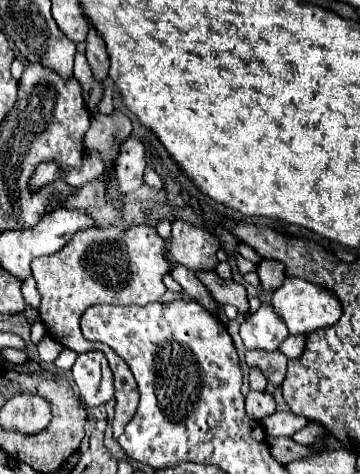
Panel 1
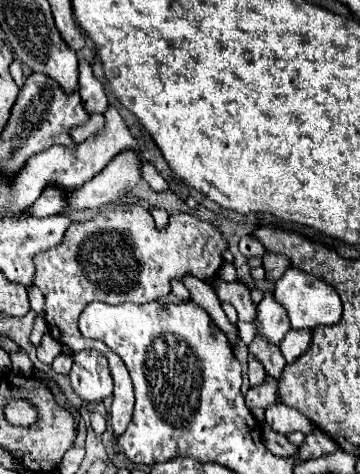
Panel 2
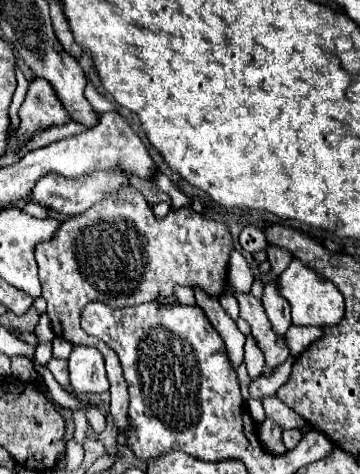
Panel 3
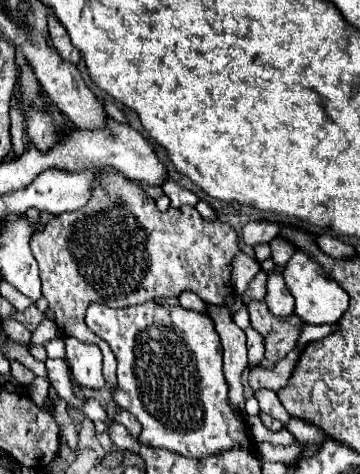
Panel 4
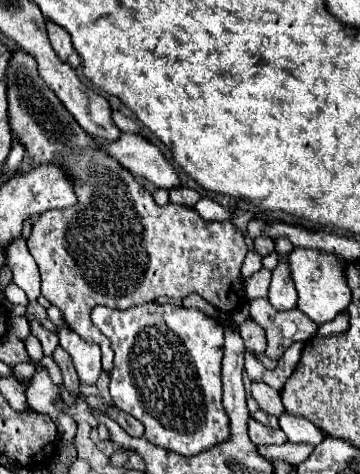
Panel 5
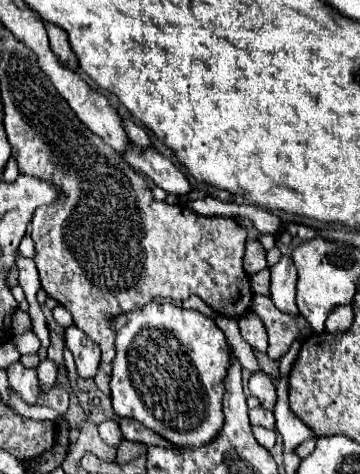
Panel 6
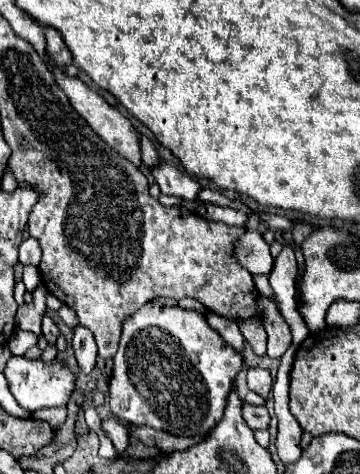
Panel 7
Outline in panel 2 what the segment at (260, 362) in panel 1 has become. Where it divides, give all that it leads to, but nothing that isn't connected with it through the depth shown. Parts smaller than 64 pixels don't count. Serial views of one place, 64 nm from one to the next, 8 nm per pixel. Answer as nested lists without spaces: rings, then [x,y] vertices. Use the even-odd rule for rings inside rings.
[[[256,336],[256,338],[252,340],[252,344],[248,346],[248,350],[250,350],[250,354],[254,354],[254,356],[264,364],[266,374],[268,374],[270,378],[280,378],[280,376],[282,376],[282,370],[284,370],[284,366],[286,366],[286,360],[284,360],[284,356],[282,356],[282,352],[280,352],[280,346],[270,344],[270,342],[268,342],[266,338],[262,338],[262,336]]]

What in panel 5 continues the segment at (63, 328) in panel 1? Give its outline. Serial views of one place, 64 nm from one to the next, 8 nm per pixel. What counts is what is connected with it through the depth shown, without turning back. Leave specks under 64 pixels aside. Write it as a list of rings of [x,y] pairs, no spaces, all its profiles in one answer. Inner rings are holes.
[[[12,50],[6,76],[8,76],[6,78],[8,122],[12,138],[24,146],[26,158],[32,166],[42,166],[42,164],[62,166],[68,178],[72,180],[74,194],[78,198],[78,202],[70,208],[44,212],[32,226],[32,234],[28,238],[28,250],[40,268],[42,296],[64,312],[64,320],[74,332],[78,332],[84,340],[100,344],[102,368],[106,374],[110,374],[112,370],[114,352],[110,348],[110,340],[90,320],[90,312],[94,306],[126,310],[132,306],[140,306],[144,302],[152,302],[162,296],[182,300],[192,292],[200,294],[222,314],[234,314],[246,304],[240,302],[244,288],[240,268],[248,248],[244,242],[244,234],[230,220],[224,222],[204,220],[194,208],[172,202],[168,202],[166,206],[158,206],[152,194],[144,188],[144,184],[136,180],[124,166],[120,166],[112,156],[108,156],[98,146],[98,142],[78,126],[72,114],[58,100],[58,96],[40,78],[36,60],[28,52]]]

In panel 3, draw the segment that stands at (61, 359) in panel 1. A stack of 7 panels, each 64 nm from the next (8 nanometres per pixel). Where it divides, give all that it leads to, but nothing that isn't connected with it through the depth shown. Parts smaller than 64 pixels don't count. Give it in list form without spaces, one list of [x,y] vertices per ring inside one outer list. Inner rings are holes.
[[[52,358],[52,360],[46,364],[46,368],[52,372],[52,376],[56,378],[56,382],[60,384],[60,388],[62,388],[64,392],[68,392],[72,398],[78,398],[76,392],[74,392],[72,386],[70,386],[70,380],[68,380],[68,360],[56,360],[56,358]]]

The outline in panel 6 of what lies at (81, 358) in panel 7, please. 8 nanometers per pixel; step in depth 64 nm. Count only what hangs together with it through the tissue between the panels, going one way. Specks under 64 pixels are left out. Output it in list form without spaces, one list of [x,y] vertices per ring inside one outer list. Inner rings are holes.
[[[70,326],[64,338],[66,346],[74,354],[76,370],[82,378],[94,378],[98,364],[100,364],[100,348],[94,340],[90,340],[78,326]]]

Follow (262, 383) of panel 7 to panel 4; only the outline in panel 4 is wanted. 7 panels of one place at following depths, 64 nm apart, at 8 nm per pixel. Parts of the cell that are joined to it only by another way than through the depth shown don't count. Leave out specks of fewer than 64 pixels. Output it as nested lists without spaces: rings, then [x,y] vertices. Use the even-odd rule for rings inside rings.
[[[256,390],[254,396],[256,396],[262,412],[266,412],[272,418],[280,420],[282,424],[286,424],[290,420],[290,414],[282,408],[282,404],[280,404],[280,400],[278,400],[278,396],[276,396],[274,390]]]

